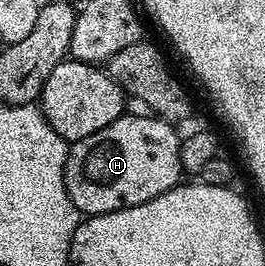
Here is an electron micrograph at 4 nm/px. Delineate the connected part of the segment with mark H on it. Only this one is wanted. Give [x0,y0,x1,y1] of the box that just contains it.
[65,113,184,217]

